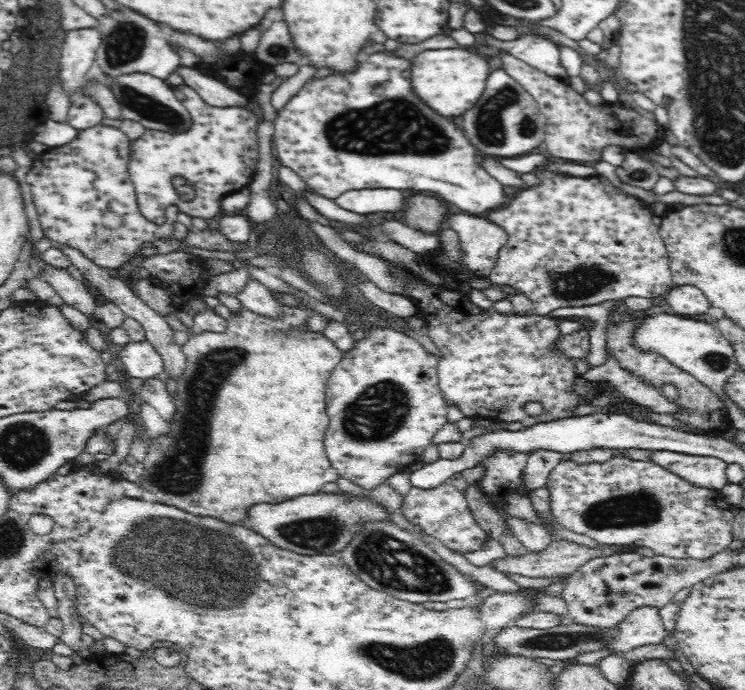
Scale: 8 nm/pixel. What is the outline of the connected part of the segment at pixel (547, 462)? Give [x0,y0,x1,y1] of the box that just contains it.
[523,448,564,490]

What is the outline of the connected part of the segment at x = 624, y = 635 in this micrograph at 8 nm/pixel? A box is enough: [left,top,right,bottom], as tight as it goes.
[608,606,672,653]

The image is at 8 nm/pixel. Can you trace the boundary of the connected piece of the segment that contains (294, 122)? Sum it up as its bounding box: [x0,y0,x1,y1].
[272,51,505,216]

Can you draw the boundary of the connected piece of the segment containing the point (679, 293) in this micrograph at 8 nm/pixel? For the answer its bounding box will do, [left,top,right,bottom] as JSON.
[666,285,711,317]

